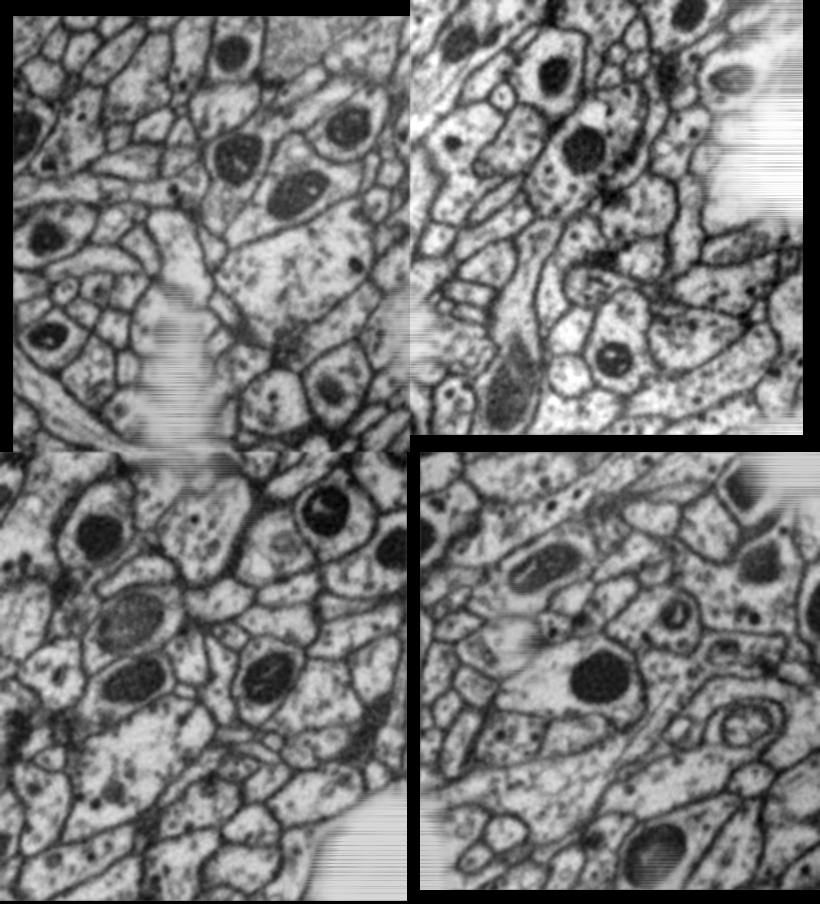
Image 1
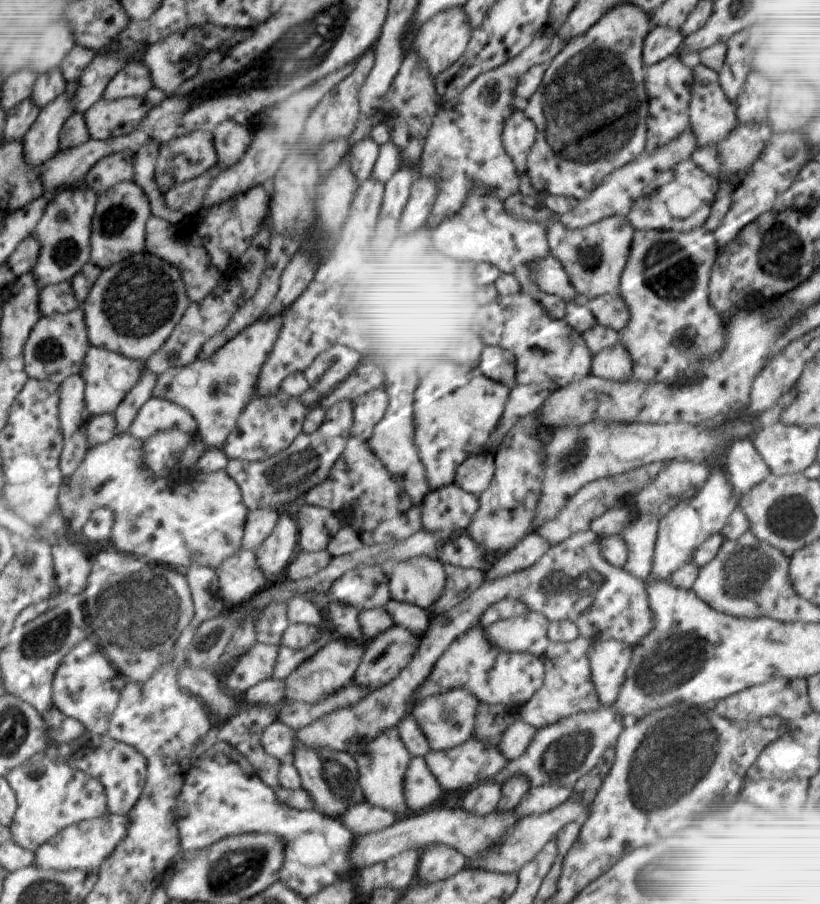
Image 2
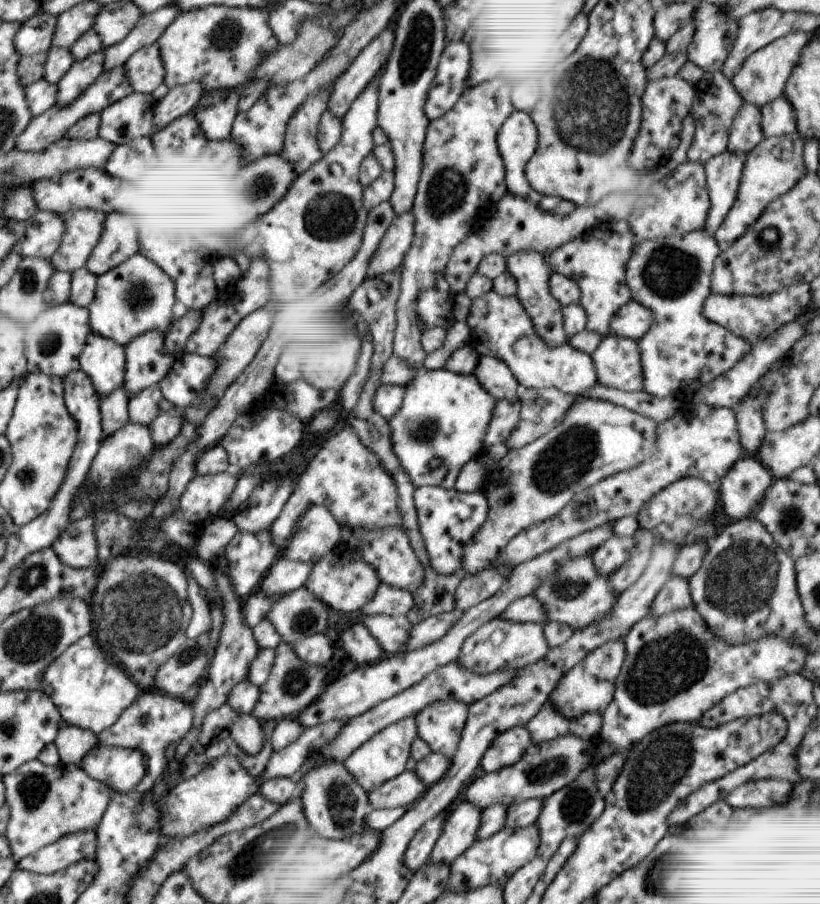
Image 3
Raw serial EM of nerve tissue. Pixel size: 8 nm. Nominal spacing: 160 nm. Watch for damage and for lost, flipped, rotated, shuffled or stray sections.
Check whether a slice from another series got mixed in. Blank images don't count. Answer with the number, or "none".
none

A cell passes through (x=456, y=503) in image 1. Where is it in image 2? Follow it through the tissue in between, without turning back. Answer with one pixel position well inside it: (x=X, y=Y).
(x=410, y=616)

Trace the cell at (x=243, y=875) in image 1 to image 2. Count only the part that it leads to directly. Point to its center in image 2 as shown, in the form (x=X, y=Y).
(x=471, y=835)

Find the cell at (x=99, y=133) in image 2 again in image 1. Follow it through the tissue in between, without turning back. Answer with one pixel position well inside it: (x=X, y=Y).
(x=153, y=128)

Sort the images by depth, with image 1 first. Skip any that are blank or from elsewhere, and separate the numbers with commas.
1, 3, 2

